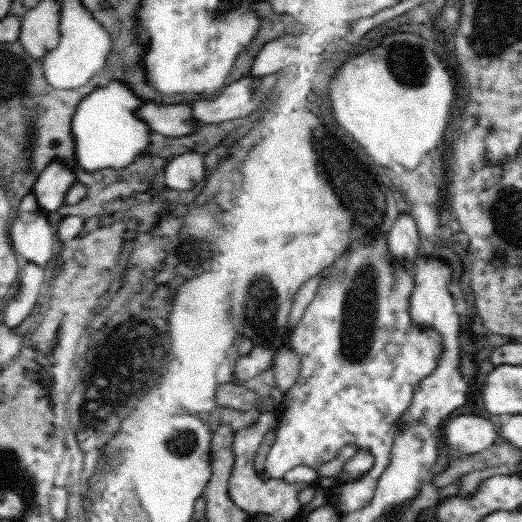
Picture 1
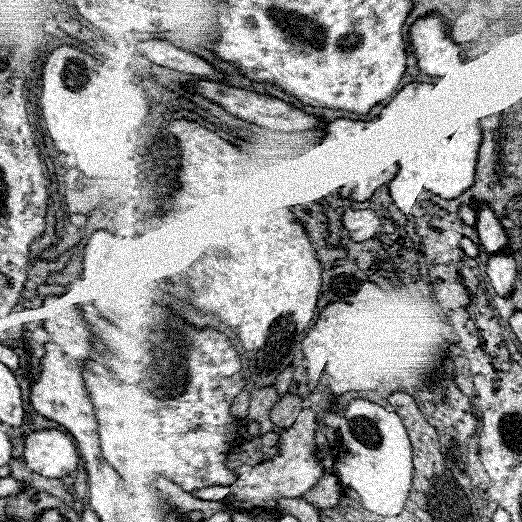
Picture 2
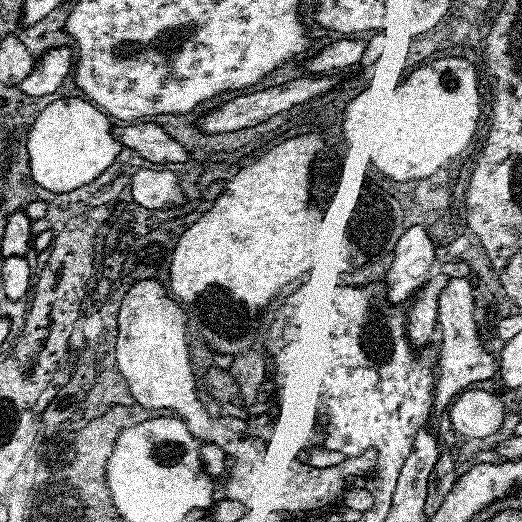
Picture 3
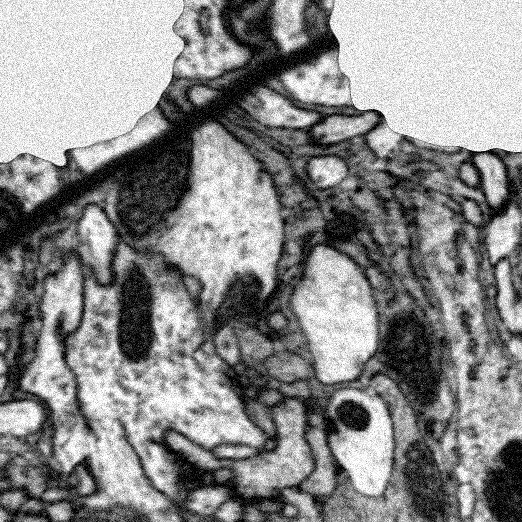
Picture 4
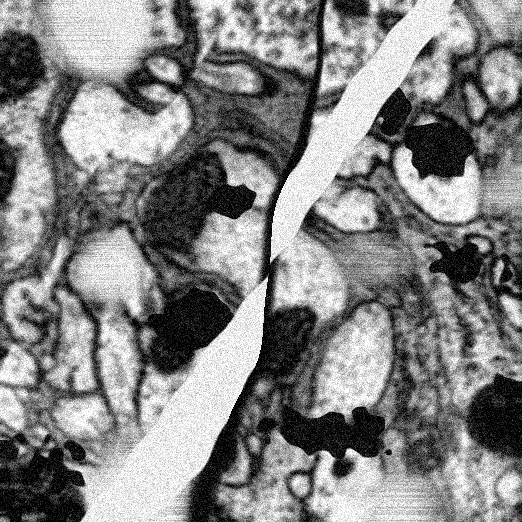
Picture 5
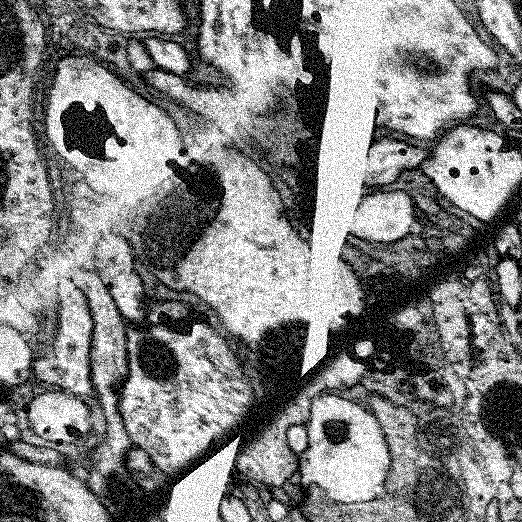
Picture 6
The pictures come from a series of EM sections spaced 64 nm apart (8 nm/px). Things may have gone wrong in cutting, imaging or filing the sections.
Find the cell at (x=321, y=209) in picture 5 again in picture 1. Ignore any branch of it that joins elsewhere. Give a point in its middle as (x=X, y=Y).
(x=183, y=174)

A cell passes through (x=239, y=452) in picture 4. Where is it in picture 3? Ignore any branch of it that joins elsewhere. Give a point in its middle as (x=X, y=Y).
(x=321, y=459)

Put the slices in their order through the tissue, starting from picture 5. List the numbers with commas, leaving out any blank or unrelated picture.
5, 6, 3, 2, 4, 1

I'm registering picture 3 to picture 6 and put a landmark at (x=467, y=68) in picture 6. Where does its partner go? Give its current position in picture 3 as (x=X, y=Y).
(x=73, y=46)

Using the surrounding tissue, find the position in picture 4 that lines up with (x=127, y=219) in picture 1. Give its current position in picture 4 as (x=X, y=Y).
(x=412, y=193)

